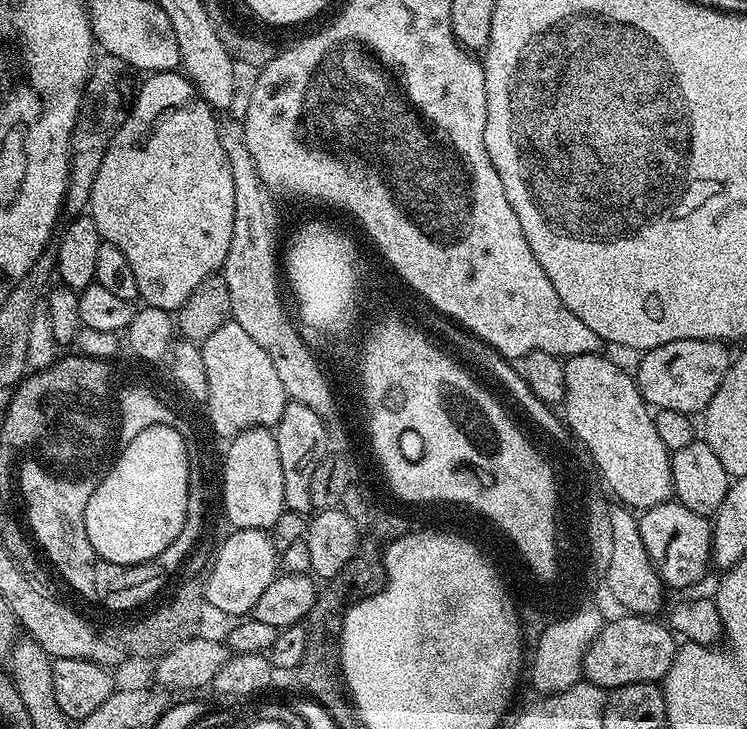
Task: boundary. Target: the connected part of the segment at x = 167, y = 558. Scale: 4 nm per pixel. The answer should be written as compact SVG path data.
M186 514L186 522L178 538L174 538L174 542L170 542L170 546L166 546L162 554L141 564L111 564L109 560L100 560L94 570L95 599L101 600L106 607L113 608L116 612L124 612L127 608L136 608L139 604L146 603L151 596L158 595L160 587L179 570L180 563L188 556L188 551L201 539L196 532L196 524L206 524L206 520L200 516Z

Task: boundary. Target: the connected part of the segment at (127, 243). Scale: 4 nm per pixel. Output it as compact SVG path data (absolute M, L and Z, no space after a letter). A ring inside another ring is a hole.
M183 71L154 72L147 77L144 85L137 87L134 99L128 109L128 116L120 129L114 134L106 154L102 158L102 166L98 166L98 178L94 178L94 190L90 201L90 215L100 231L103 243L118 246L122 254L126 254L126 262L130 262L134 270L134 278L138 282L140 300L149 308L161 308L175 313L194 294L194 286L207 276L217 275L223 269L226 250L230 250L230 238L234 230L234 174L230 162L226 158L226 150L222 150L220 141L221 125L216 124L217 113L200 97L196 85L184 75Z

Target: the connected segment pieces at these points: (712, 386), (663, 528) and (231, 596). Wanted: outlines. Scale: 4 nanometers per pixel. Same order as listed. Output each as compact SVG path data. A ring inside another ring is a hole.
M686 338L654 346L639 357L640 365L634 371L640 395L653 409L678 410L685 414L703 413L704 407L714 398L718 386L730 367L729 345L718 340Z
M669 502L643 509L638 519L642 546L646 546L646 554L669 589L688 588L707 574L712 558L713 521L709 517L686 510L678 502Z
M237 528L229 533L216 552L212 573L204 584L204 598L211 609L236 617L246 616L278 575L278 549L275 539L263 528Z

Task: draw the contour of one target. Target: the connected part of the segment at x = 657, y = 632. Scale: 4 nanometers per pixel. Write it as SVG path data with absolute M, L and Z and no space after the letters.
M620 614L617 620L612 620L601 627L594 638L594 642L586 650L582 676L587 683L596 684L602 689L611 690L621 688L627 684L641 684L643 682L660 682L670 670L670 662L674 662L674 654L678 647L677 637L667 623L659 619L635 614Z

